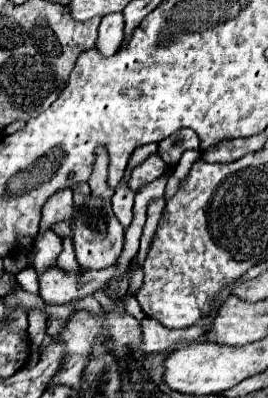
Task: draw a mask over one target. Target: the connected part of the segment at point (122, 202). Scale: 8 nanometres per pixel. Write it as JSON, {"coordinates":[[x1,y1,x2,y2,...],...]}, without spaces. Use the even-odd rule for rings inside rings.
{"coordinates":[[120,181,116,187,116,193,112,197,112,207,114,213,118,217,118,221,122,223,124,229,128,229,128,225,132,223,132,207,134,207,134,191,128,187,128,181]]}

